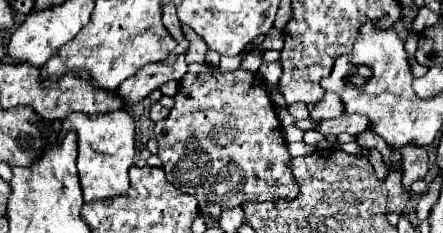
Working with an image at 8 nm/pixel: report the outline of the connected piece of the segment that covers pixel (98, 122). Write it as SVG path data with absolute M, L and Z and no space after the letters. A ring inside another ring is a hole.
M115 110L109 114L81 114L73 112L61 122L61 130L77 130L79 134L79 158L77 170L83 188L85 202L103 198L115 198L129 188L129 168L135 164L135 120L127 110Z

